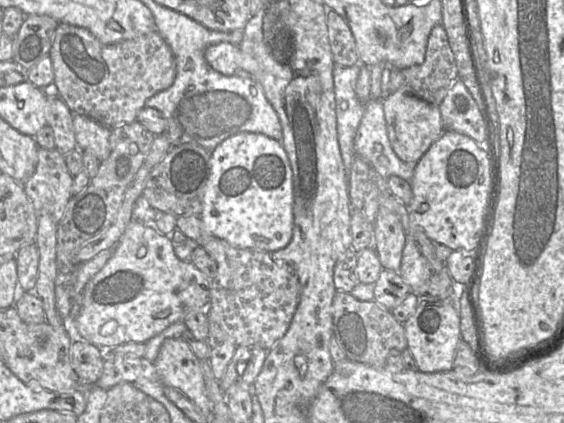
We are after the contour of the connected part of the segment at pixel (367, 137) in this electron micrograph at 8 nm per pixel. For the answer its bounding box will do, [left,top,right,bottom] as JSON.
[354,99,416,181]

